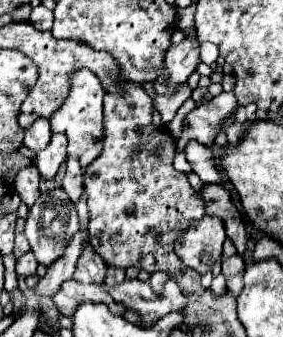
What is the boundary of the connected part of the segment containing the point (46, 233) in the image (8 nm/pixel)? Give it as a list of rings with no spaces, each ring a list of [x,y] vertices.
[[[52,188],[48,192],[42,192],[34,206],[28,210],[26,228],[24,234],[32,246],[32,252],[36,254],[36,260],[44,266],[50,266],[64,250],[66,242],[72,238],[72,234],[80,228],[78,214],[74,208],[74,202],[68,198],[64,188]]]

